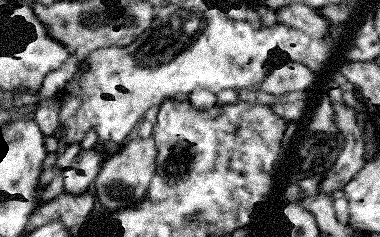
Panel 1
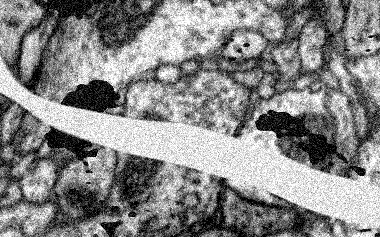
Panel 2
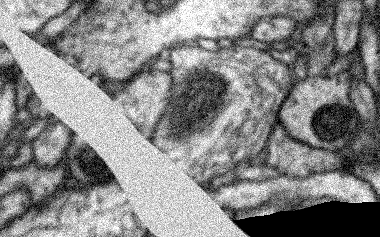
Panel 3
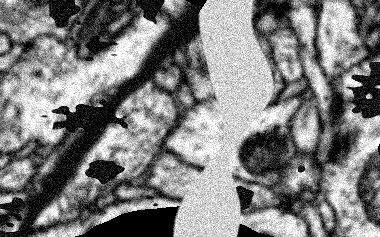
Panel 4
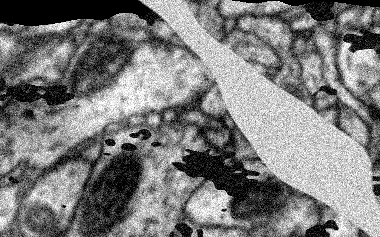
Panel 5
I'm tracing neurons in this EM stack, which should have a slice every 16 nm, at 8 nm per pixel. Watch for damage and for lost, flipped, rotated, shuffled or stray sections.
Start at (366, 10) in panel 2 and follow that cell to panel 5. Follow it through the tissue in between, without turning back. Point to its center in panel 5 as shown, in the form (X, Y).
(360, 64)

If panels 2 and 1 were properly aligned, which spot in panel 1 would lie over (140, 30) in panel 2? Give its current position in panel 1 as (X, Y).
(182, 54)

